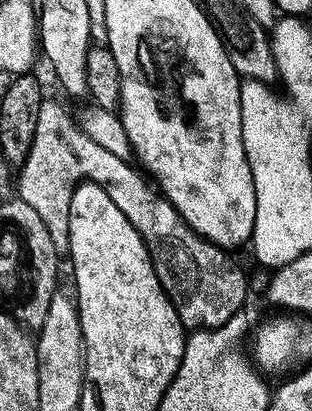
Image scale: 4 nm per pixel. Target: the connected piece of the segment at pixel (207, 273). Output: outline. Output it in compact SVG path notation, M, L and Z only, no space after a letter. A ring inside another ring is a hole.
M45 100L42 104L38 132L34 132L34 148L30 148L30 156L19 167L18 174L18 198L38 212L61 252L68 250L70 204L76 187L85 182L101 186L106 196L118 204L122 216L138 228L138 236L142 236L152 257L154 272L174 304L185 331L217 330L245 309L250 278L232 259L235 257L193 232L167 198L129 159L114 156L114 152L106 152L106 148L94 144L62 103Z

